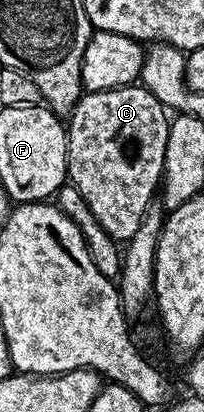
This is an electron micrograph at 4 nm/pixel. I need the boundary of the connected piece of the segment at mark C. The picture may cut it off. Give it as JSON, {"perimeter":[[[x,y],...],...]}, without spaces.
{"perimeter":[[[142,85],[84,94],[69,112],[67,178],[85,197],[93,217],[117,241],[137,233],[137,225],[161,187],[169,115],[157,96]]]}

